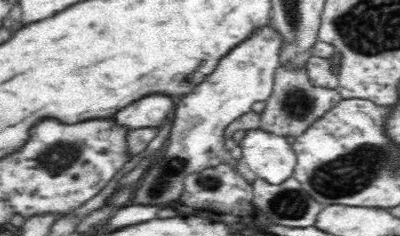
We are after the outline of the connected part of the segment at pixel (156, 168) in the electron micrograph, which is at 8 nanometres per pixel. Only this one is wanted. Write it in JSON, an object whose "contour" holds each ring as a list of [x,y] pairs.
{"contour":[[[267,25],[251,39],[233,48],[203,84],[176,101],[170,114],[174,118],[169,139],[133,187],[129,203],[165,205],[177,201],[184,192],[184,179],[189,174],[199,173],[228,159],[224,131],[229,123],[251,112],[252,104],[266,101],[271,95],[274,75],[278,70],[278,40],[272,27]]]}

